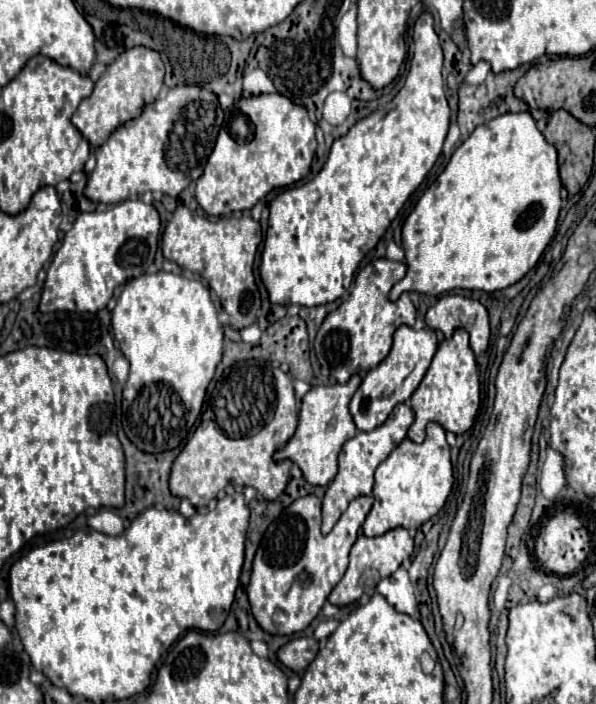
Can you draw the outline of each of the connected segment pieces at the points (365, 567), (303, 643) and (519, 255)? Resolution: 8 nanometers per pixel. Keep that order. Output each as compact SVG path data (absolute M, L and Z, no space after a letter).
M395 527L393 531L387 531L385 535L377 535L377 537L365 537L363 533L357 537L351 555L349 555L349 567L343 575L343 579L333 587L333 591L329 593L329 603L333 605L349 605L355 603L363 593L373 593L377 583L383 577L389 577L397 571L397 567L411 557L413 553L413 539L407 533L407 529L403 527Z
M295 637L277 651L277 659L285 667L299 673L305 671L305 667L313 661L313 655L317 655L317 647L319 643L313 637Z
M529 111L505 113L489 123L477 125L405 219L403 249L407 275L393 285L389 299L397 301L403 291L439 295L451 289L479 289L491 293L517 283L535 267L555 235L561 209L559 193L561 179L557 169L557 151L541 135Z

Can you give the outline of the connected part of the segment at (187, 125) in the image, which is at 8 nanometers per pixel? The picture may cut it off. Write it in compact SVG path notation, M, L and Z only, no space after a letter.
M177 85L167 91L163 99L155 99L145 105L141 115L119 125L109 139L95 149L95 169L87 177L85 197L93 203L121 203L125 199L137 199L145 191L161 191L165 195L177 197L191 181L197 181L203 173L203 167L215 147L217 133L223 125L223 111L219 107L217 95L197 87L197 85Z

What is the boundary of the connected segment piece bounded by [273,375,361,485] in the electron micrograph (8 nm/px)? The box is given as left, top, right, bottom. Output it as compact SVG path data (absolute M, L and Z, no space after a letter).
M353 375L345 385L335 383L335 385L311 387L301 401L299 423L297 423L295 435L289 439L289 443L285 443L285 447L281 447L281 451L275 451L273 459L275 461L291 459L293 463L297 463L299 469L303 471L303 477L311 485L331 483L333 477L337 475L337 455L343 443L357 433L357 427L349 413L349 399L357 391L359 383L361 383L361 377Z

